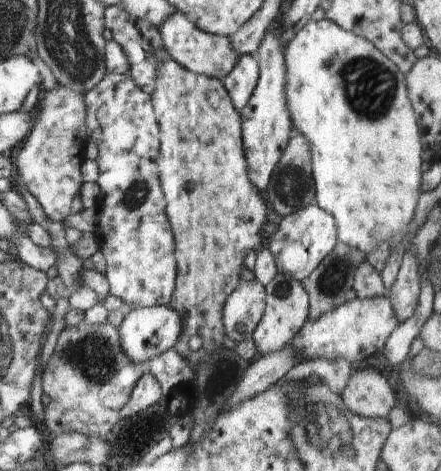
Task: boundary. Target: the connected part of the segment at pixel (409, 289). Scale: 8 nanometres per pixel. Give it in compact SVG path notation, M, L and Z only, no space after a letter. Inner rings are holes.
M408 249L402 259L397 277L387 297L399 323L407 321L415 313L420 294L420 273L414 252Z

